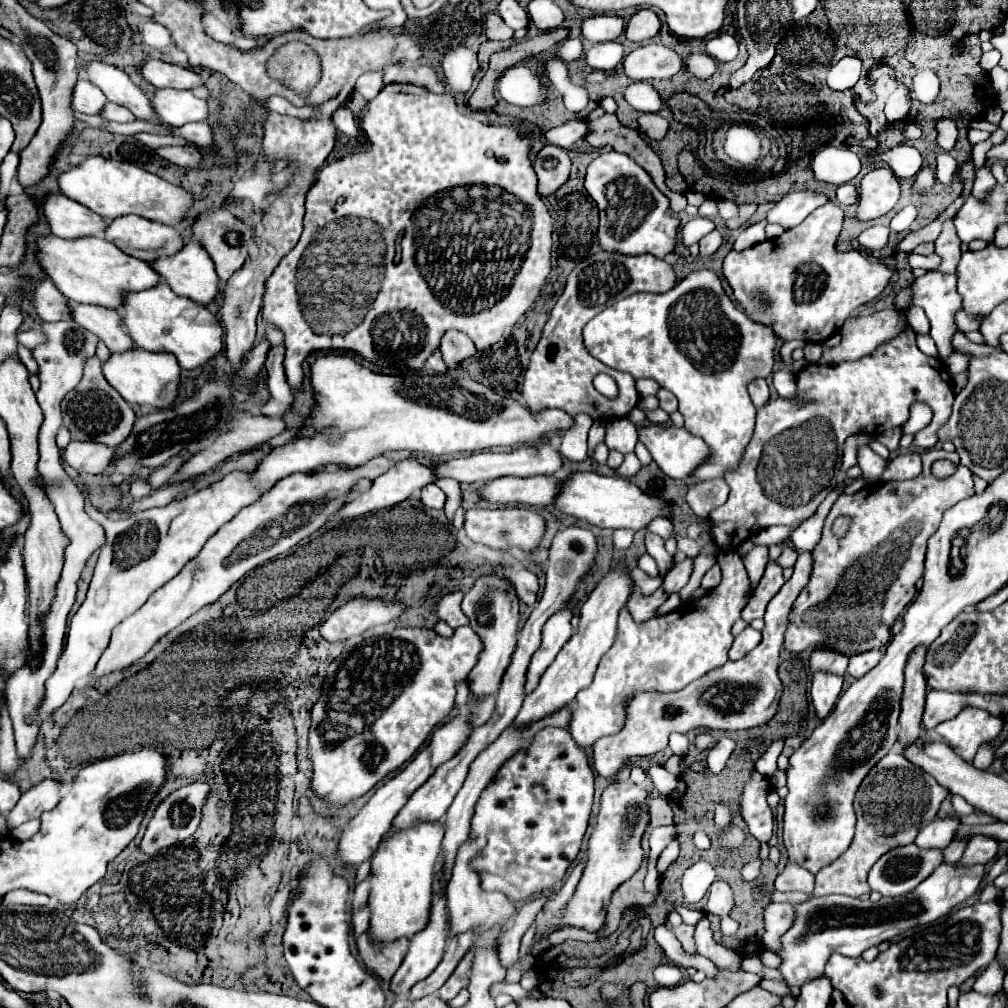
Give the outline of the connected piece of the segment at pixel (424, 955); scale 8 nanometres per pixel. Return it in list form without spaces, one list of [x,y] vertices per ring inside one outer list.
[[[436,879],[436,885],[434,885],[434,903],[432,903],[428,927],[424,931],[420,931],[418,935],[414,935],[414,939],[410,939],[408,955],[404,957],[404,963],[400,965],[396,975],[390,979],[390,989],[396,995],[410,993],[412,985],[416,985],[418,981],[426,979],[438,967],[438,963],[442,961],[442,951],[444,951],[446,937],[448,937],[448,919],[446,919],[446,899],[442,895],[438,895],[438,887],[440,887],[440,879]]]

